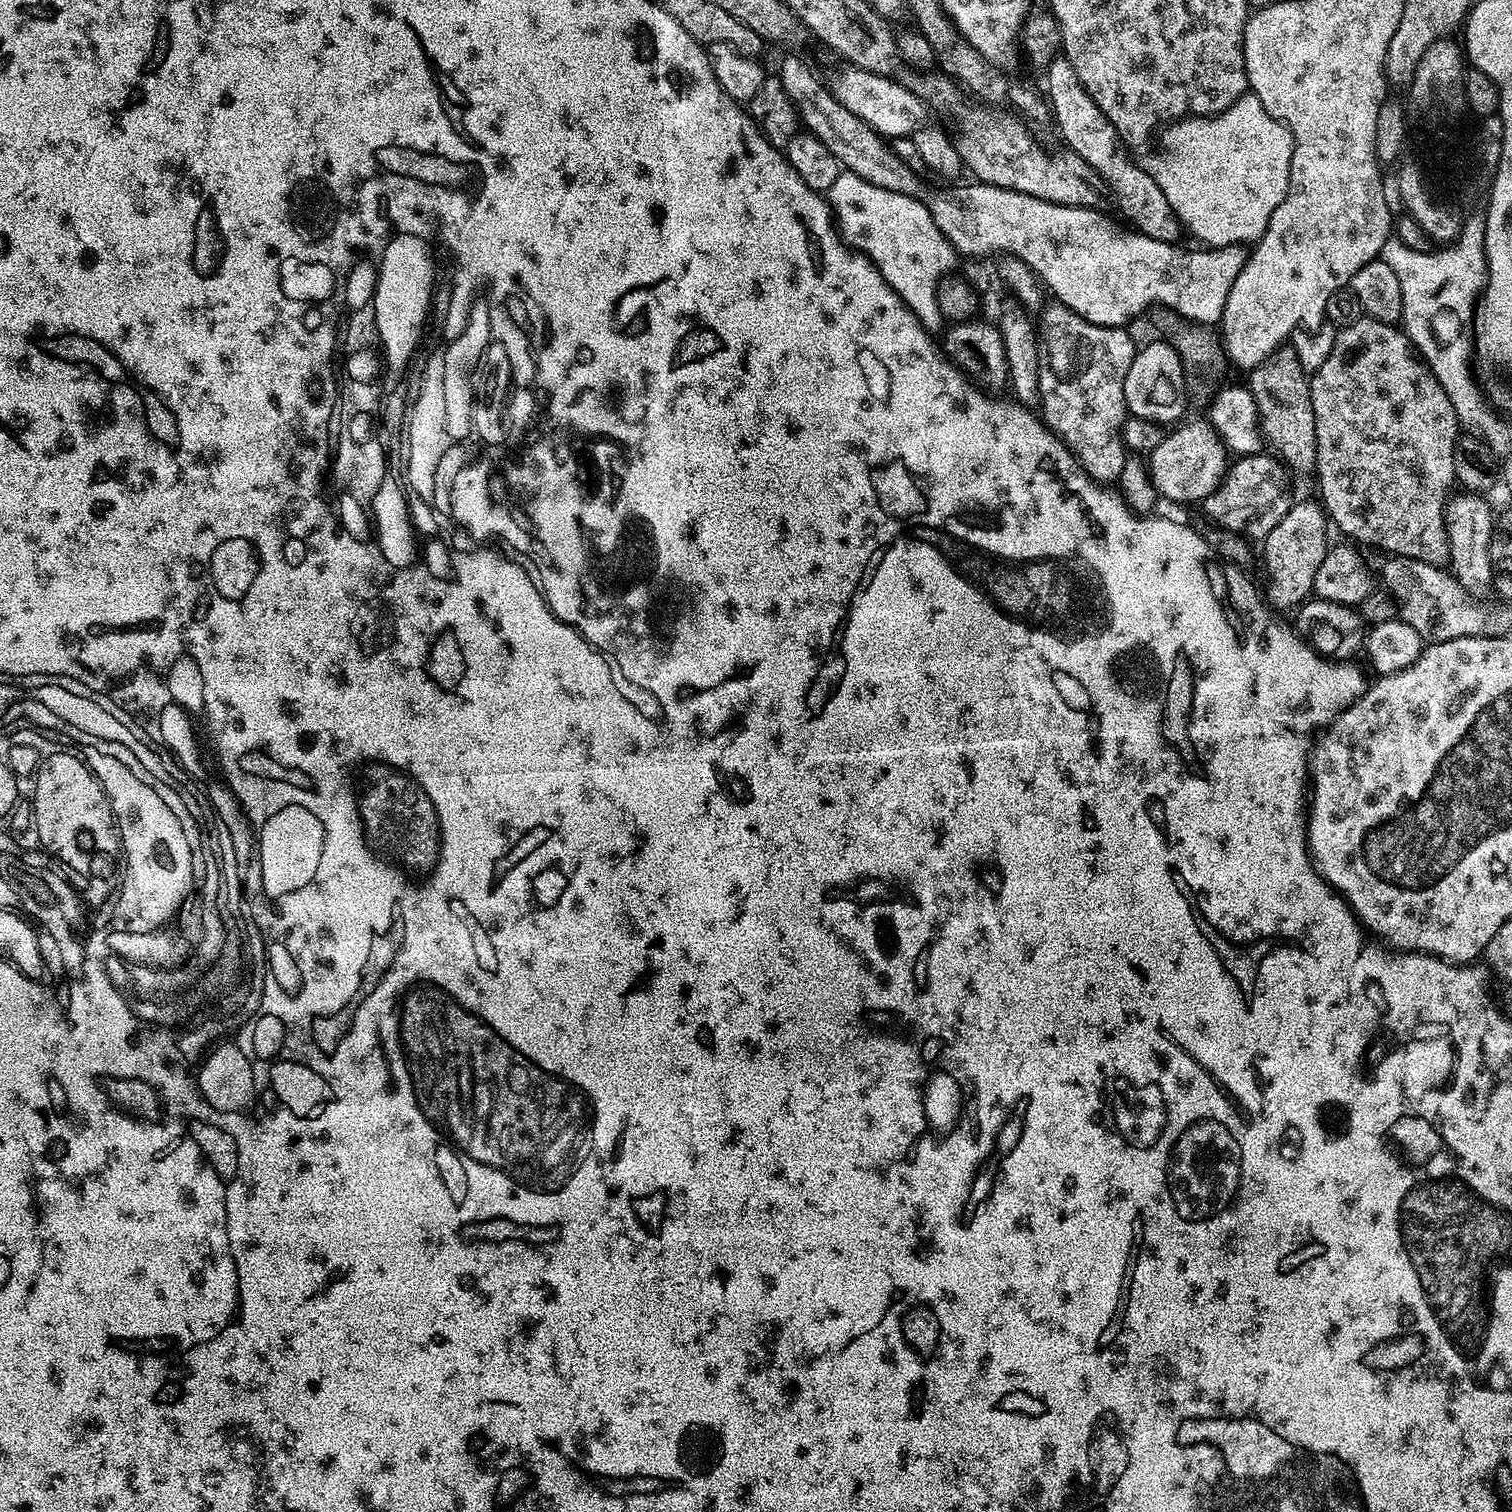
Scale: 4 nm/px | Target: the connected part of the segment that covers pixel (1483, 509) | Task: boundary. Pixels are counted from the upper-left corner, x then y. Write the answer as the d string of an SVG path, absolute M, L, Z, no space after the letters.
M1460 494L1451 503L1446 513L1448 526L1448 557L1450 571L1456 581L1463 586L1473 600L1483 601L1483 596L1491 593L1491 544L1494 541L1494 514L1492 508L1481 495Z

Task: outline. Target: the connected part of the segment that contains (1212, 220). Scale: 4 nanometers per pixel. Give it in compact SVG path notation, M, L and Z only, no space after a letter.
M1245 94L1225 112L1182 119L1170 131L1168 168L1158 172L1158 179L1173 216L1204 243L1201 245L1212 250L1248 246L1259 240L1270 222L1270 214L1278 210L1288 193L1294 147L1288 127L1271 116L1256 96Z

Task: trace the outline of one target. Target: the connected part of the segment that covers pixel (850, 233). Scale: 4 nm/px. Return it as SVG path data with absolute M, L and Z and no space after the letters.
M844 170L840 173L840 188L830 186L826 194L826 203L834 217L838 235L849 249L855 250L860 256L871 261L873 267L880 272L881 279L900 296L905 306L920 320L923 328L935 330L942 322L938 295L942 288L940 279L955 266L958 253L942 234L942 230L938 230L932 211L923 199L882 190L874 185L868 188L869 184L870 182L866 182L862 177Z

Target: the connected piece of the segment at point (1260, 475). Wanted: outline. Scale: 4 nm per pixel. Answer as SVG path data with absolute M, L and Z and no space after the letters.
M1265 453L1253 454L1252 456L1239 457L1236 464L1229 463L1224 473L1224 478L1220 485L1202 501L1204 512L1220 528L1225 528L1225 533L1239 534L1249 541L1263 541L1264 537L1274 530L1278 522L1283 518L1290 507L1292 507L1293 497L1288 497L1288 492L1284 489L1284 476L1286 477L1285 467L1271 455Z

